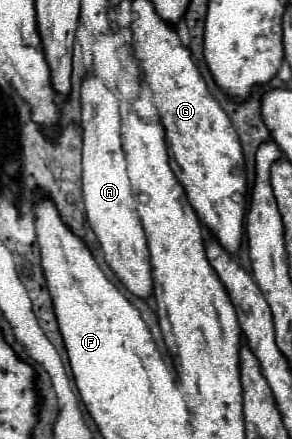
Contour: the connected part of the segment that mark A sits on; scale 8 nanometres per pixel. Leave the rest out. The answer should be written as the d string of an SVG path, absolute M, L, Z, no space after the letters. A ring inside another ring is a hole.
M86 78L80 89L82 128L82 192L86 218L94 230L106 264L116 278L138 298L152 294L150 254L140 224L134 194L126 174L126 158L120 142L120 102L98 78Z

